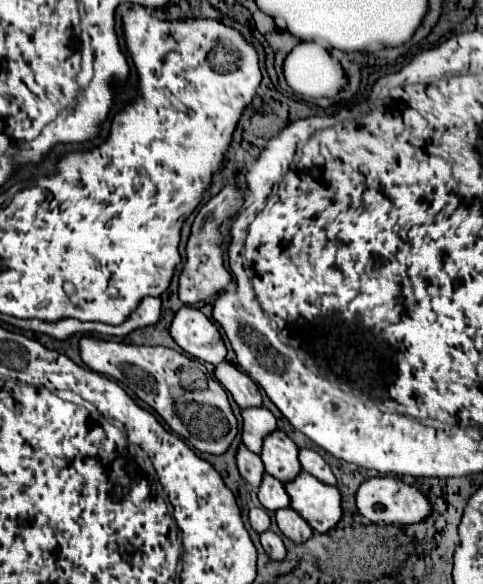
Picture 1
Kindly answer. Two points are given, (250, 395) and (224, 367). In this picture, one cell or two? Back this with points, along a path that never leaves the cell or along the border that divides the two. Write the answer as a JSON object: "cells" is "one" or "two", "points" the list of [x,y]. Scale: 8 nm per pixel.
{"cells":"one","points":[[239,381]]}

